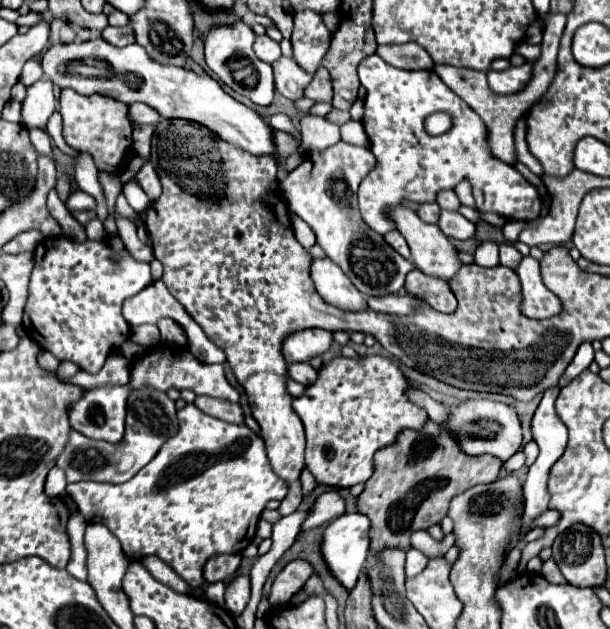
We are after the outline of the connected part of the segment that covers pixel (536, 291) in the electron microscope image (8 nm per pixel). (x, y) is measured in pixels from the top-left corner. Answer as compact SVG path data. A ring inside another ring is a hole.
M525 256L517 268L521 280L521 312L527 318L551 318L557 316L561 300L543 284L539 262L531 256Z

